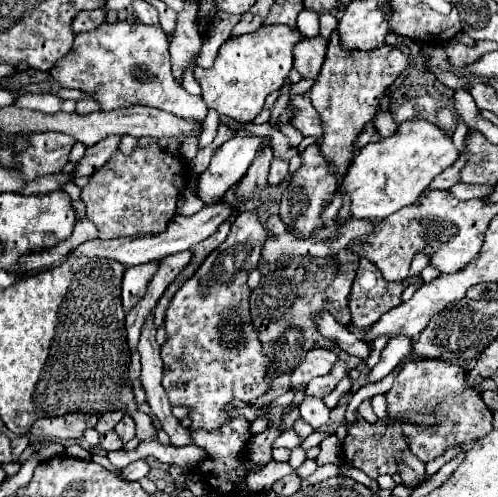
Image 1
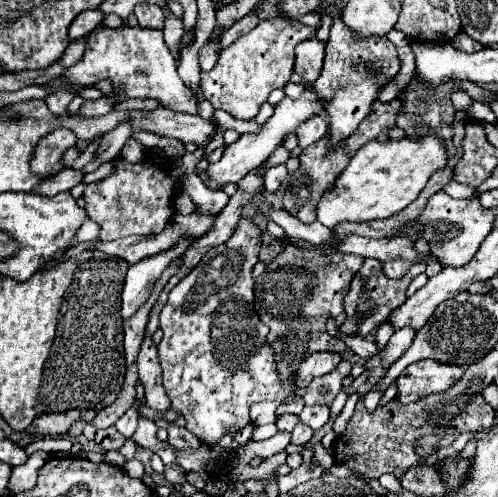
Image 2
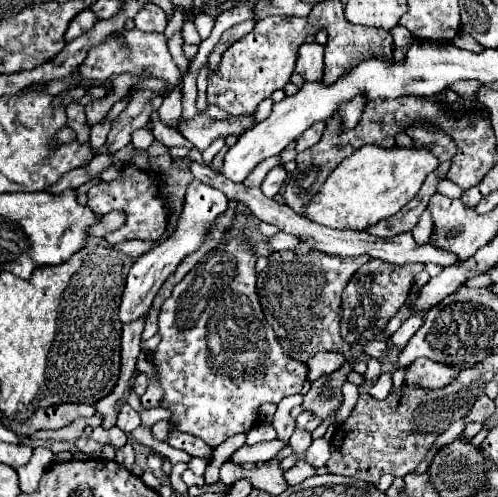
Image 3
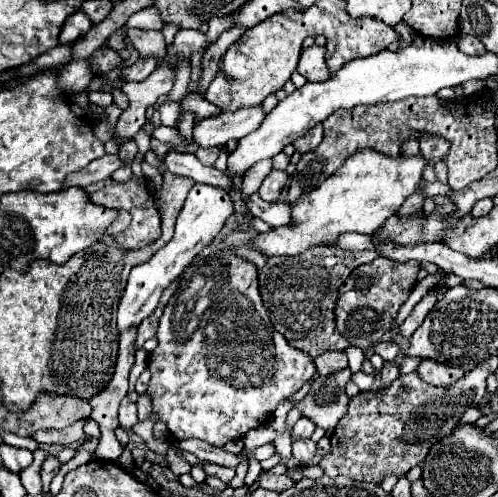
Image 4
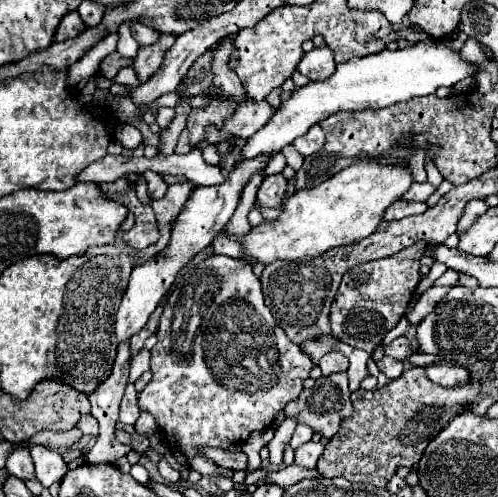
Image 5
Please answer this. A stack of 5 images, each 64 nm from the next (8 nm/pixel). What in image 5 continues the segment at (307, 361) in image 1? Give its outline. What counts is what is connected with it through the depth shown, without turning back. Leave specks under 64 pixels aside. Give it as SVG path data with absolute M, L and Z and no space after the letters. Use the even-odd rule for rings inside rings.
M328 352L328 356L322 356L322 358L318 360L318 366L320 366L322 374L328 376L328 374L334 374L334 372L344 372L344 370L348 370L348 360L346 360L346 356L340 354L340 352Z

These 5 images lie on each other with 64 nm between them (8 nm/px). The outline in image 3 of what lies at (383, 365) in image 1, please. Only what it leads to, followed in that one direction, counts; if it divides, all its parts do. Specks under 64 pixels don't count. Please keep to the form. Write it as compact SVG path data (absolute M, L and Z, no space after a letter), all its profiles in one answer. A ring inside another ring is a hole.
M416 314L416 316L410 316L392 336L390 336L390 342L392 342L392 346L396 346L398 350L402 350L406 344L408 344L408 340L414 336L414 332L422 326L422 320L420 320L422 316L420 314Z

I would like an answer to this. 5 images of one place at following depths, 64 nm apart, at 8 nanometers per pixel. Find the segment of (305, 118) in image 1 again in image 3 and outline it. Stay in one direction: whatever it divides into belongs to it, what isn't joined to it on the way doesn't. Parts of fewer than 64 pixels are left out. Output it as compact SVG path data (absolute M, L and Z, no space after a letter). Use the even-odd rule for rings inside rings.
M326 122L312 124L312 128L308 128L308 132L304 132L304 136L300 136L300 140L296 140L296 150L302 152L302 150L314 146L316 142L320 142L324 128L326 128Z

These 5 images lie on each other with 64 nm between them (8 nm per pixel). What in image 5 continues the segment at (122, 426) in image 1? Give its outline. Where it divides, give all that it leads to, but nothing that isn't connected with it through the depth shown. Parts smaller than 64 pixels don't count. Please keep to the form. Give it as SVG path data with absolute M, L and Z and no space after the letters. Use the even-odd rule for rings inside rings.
M128 384L120 406L120 422L126 426L134 426L134 422L138 420L138 414L140 414L140 408L136 400L136 390L134 390L134 384Z

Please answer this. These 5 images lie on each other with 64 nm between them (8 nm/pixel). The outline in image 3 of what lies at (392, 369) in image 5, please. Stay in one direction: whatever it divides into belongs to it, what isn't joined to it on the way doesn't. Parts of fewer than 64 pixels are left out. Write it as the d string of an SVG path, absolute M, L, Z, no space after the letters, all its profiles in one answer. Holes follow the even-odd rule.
M382 374L382 376L374 382L374 386L368 390L368 394L370 394L372 398L376 398L376 400L384 400L384 398L388 396L388 392L390 392L390 386L392 386L392 374Z

